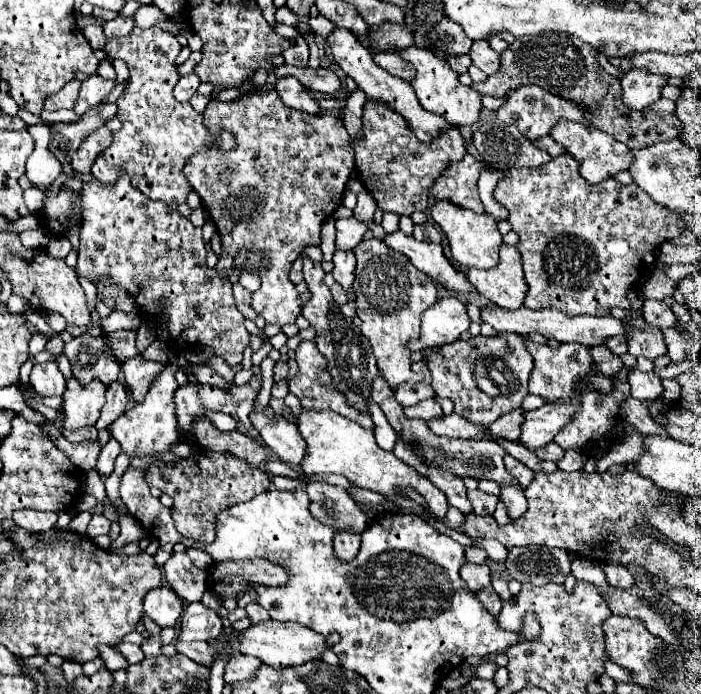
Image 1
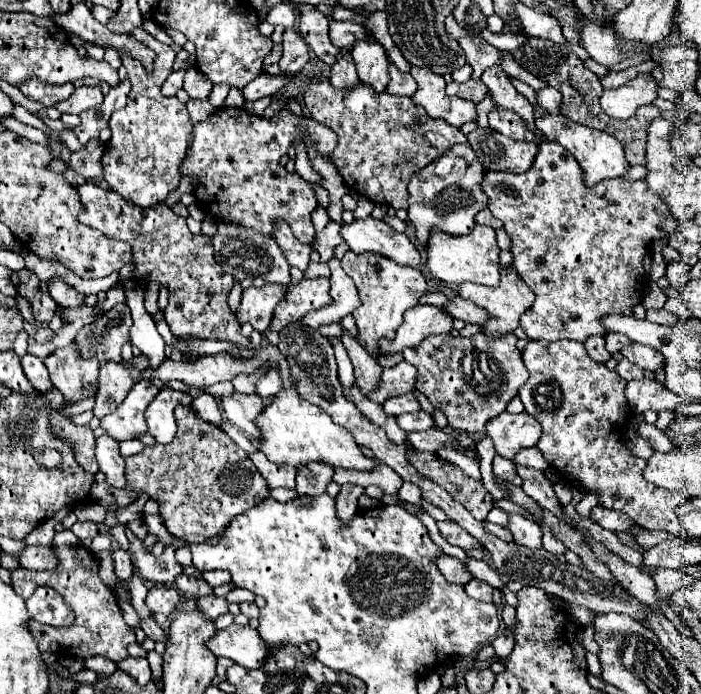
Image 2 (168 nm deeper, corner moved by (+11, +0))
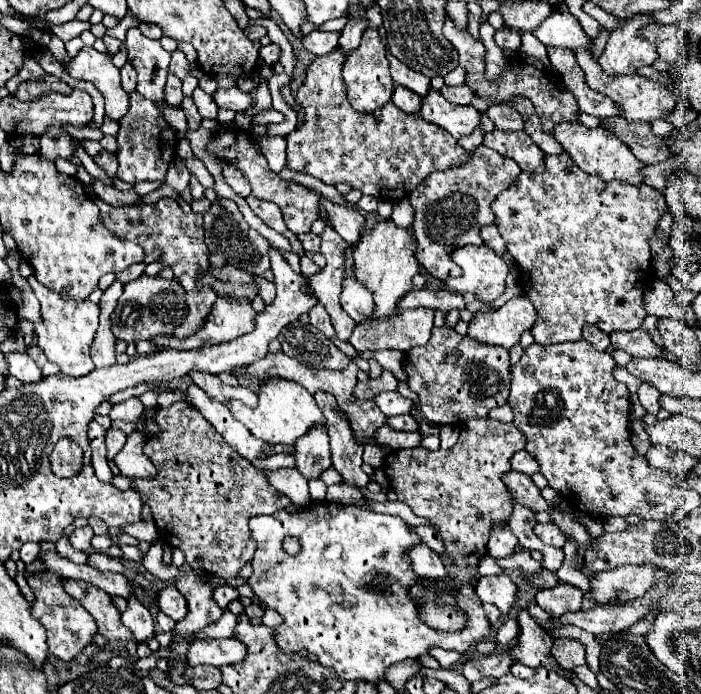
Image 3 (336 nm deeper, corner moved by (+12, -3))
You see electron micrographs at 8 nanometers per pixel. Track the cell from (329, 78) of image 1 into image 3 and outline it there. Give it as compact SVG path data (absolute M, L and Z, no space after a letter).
M230 88L230 90L216 90L212 94L212 98L216 100L218 108L228 108L228 110L234 110L234 112L242 112L242 110L248 110L250 108L250 102L252 98L242 92L240 88Z

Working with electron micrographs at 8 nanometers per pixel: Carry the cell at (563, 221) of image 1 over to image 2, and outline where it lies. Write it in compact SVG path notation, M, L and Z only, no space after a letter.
M541 141L529 171L523 175L489 171L483 177L481 189L489 197L491 213L503 221L511 239L515 271L535 293L533 305L521 315L521 327L529 339L585 341L591 335L605 335L605 329L599 323L603 315L629 315L631 307L641 301L645 283L643 257L647 255L649 243L659 237L669 237L679 225L667 205L653 195L643 181L625 181L619 177L587 187L581 181L581 167L575 157L553 141Z

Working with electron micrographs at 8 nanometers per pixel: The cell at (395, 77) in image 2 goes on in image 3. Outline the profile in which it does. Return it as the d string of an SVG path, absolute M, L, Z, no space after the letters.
M396 86L394 96L392 96L392 102L394 102L398 108L402 108L402 112L408 112L408 114L420 114L420 96L408 92L406 88Z

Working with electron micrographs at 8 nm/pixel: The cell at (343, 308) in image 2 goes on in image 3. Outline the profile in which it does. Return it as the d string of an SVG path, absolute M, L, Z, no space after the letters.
M346 278L344 280L340 304L342 304L344 312L354 322L360 324L360 322L370 322L372 320L372 312L374 312L372 292L362 288L362 284L358 280L354 280L354 278Z

